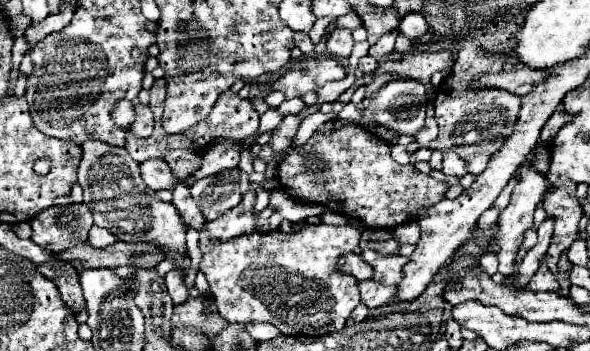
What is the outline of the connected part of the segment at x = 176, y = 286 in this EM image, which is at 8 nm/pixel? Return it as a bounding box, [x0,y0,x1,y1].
[165,269,189,305]

